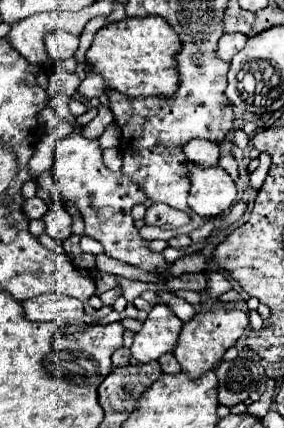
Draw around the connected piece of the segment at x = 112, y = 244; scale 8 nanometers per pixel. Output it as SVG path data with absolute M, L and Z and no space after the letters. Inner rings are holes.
M71 132L67 138L59 140L55 150L53 164L57 186L63 194L65 206L75 206L85 220L85 234L99 240L105 248L105 254L137 266L141 270L159 270L163 272L167 262L161 254L153 254L147 242L139 236L139 230L131 218L131 208L145 202L145 194L139 184L131 182L121 172L111 172L101 160L101 146L97 140L89 140L79 132Z

